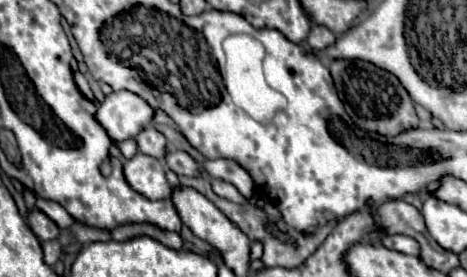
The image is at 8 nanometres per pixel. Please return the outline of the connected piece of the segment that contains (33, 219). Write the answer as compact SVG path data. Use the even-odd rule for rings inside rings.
M42 211L30 213L30 215L28 215L28 221L30 221L32 231L34 231L42 241L54 241L54 239L58 239L58 235L60 235L58 225L56 225L52 219L48 219Z

